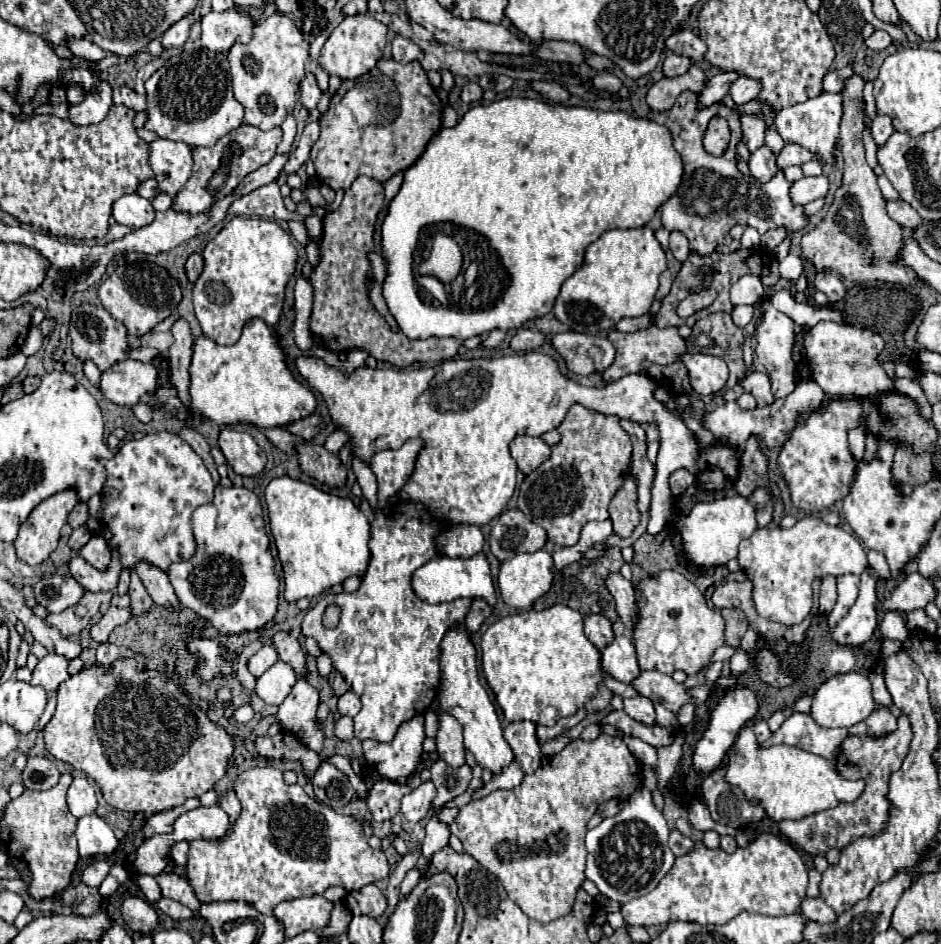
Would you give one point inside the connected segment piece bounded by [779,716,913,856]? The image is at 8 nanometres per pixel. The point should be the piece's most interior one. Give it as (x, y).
(873, 760)

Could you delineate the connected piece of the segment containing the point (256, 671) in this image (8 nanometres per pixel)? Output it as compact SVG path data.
M261 646L261 648L255 652L255 656L249 660L249 672L259 678L259 676L261 676L265 670L269 670L277 660L279 660L279 656L277 656L277 652L275 652L273 646Z

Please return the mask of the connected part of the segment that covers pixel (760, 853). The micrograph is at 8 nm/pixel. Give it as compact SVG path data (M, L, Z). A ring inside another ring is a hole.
M761 834L747 848L739 848L733 854L723 852L721 848L709 850L701 842L695 842L695 850L691 854L679 856L667 876L657 884L653 892L631 900L621 906L621 914L631 926L651 926L665 922L699 922L699 924L727 924L727 920L735 918L741 912L761 914L761 916L787 916L789 912L799 910L805 890L807 890L807 868L799 856L799 852L785 840L773 834Z

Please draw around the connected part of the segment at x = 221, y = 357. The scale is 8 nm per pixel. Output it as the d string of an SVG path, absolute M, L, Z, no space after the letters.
M253 318L245 324L241 338L231 346L219 346L207 336L197 336L193 342L191 366L189 366L189 406L179 400L175 386L171 384L169 360L163 356L153 358L159 366L159 386L155 390L155 402L161 406L163 414L177 416L179 412L189 412L199 418L207 418L219 426L229 424L253 424L259 428L287 426L315 412L317 400L309 388L299 384L285 366L283 350L277 346L277 338L271 328Z

